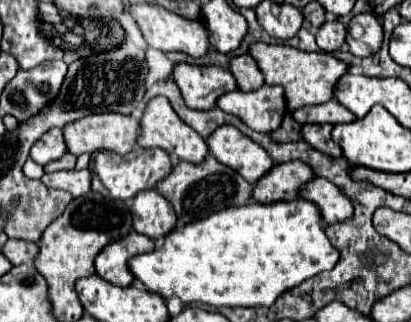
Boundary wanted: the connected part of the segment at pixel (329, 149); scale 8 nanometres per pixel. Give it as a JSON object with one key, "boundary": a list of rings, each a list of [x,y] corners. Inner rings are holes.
{"boundary":[[[308,124],[302,126],[302,138],[320,152],[326,152],[332,158],[340,158],[342,150],[332,142],[332,124]]]}

